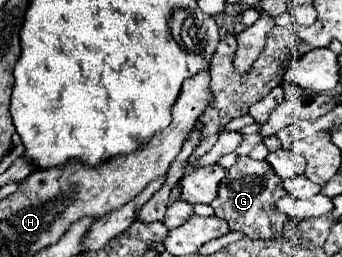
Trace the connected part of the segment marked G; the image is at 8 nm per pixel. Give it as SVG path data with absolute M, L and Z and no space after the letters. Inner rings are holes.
M239 156L237 164L229 168L229 174L221 180L219 194L211 202L215 216L223 218L229 222L231 230L241 230L249 238L259 238L259 240L273 240L283 234L285 222L291 222L287 214L281 214L275 208L275 202L287 194L283 180L273 174L275 170L269 166L267 160L257 162L251 160L249 156Z

